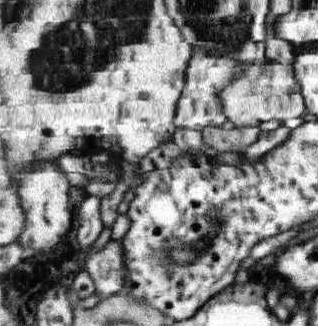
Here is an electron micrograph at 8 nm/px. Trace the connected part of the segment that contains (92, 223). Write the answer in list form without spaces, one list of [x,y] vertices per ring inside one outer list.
[[[87,195],[79,207],[81,223],[77,230],[77,240],[84,251],[89,250],[91,245],[101,237],[101,233],[105,231],[99,207],[101,207],[101,196],[96,195]]]

